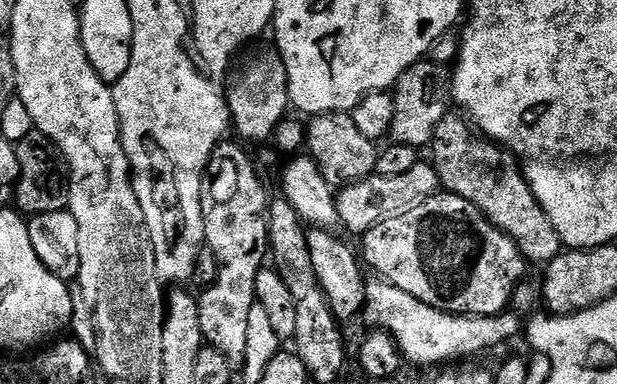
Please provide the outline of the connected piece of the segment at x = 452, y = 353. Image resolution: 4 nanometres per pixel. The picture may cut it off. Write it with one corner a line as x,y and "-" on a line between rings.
382,279
368,284
365,289
365,318
376,330
383,330
395,341
395,348
404,362
412,361
415,365
439,365
442,361
451,361
454,357
475,357
486,349
495,349
502,341
511,341
520,336
520,314
515,311
504,311
492,317
465,317
458,313
442,313
440,309
421,303
421,299
413,299
413,295
405,295
401,287
393,287

